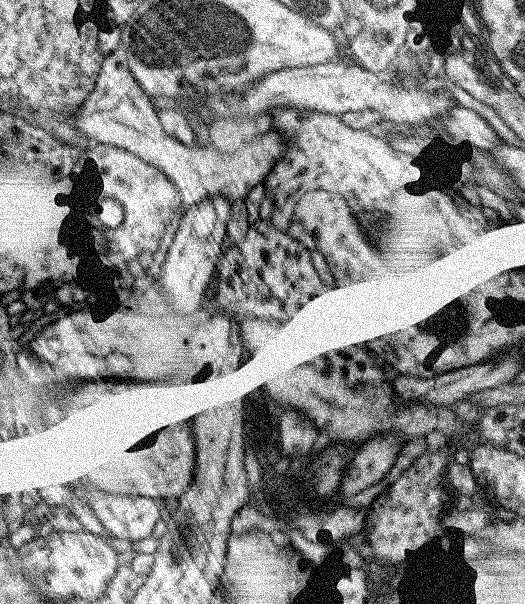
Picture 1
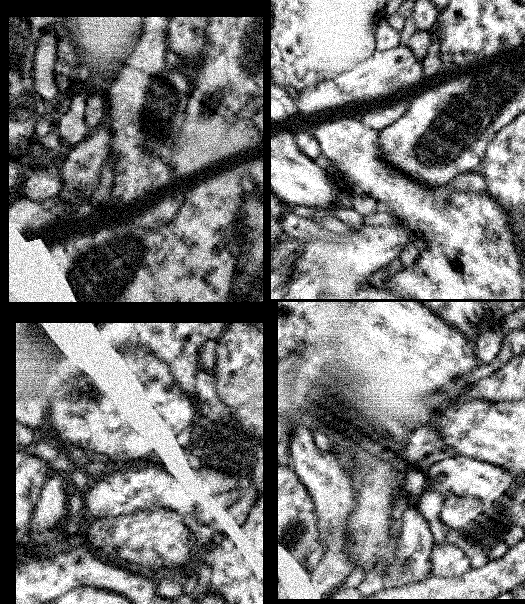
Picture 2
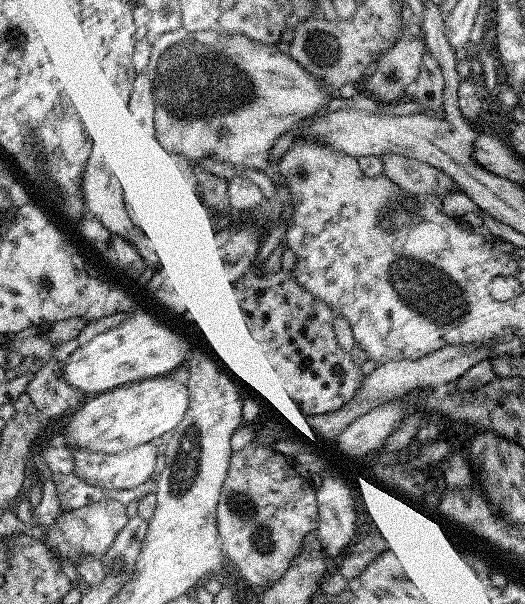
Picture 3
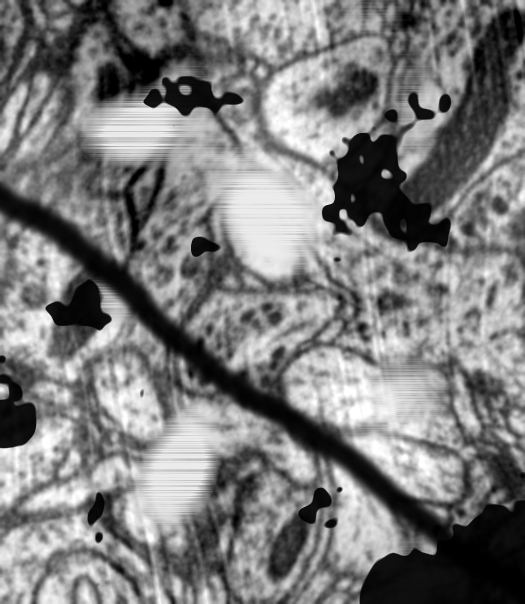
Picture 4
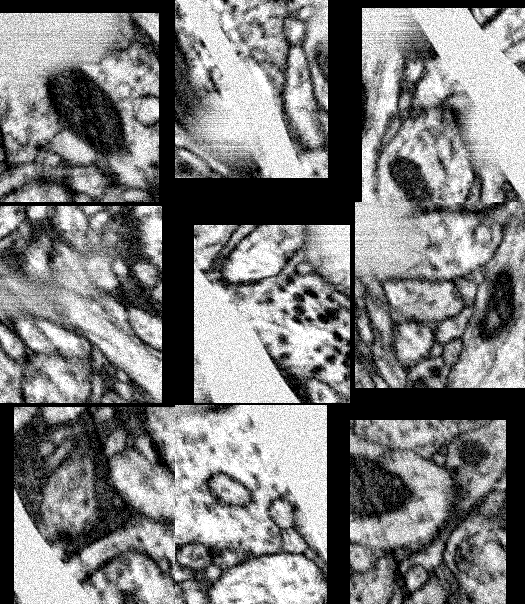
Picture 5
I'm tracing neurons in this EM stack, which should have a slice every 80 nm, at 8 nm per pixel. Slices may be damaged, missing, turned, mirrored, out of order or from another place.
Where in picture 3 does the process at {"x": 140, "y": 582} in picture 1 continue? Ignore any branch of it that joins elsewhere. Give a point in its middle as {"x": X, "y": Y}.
{"x": 121, "y": 559}

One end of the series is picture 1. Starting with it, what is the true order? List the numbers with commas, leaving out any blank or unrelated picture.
1, 3, 5, 4, 2

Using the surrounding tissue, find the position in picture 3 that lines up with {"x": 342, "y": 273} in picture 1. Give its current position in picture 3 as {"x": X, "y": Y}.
{"x": 361, "y": 324}

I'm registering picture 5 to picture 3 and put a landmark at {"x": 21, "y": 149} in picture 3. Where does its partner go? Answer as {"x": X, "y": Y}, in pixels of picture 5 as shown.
{"x": 179, "y": 114}

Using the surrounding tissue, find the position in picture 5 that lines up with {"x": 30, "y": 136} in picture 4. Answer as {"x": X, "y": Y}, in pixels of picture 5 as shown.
{"x": 102, "y": 293}

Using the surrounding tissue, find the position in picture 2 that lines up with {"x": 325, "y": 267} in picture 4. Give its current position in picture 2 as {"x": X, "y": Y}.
{"x": 373, "y": 203}

